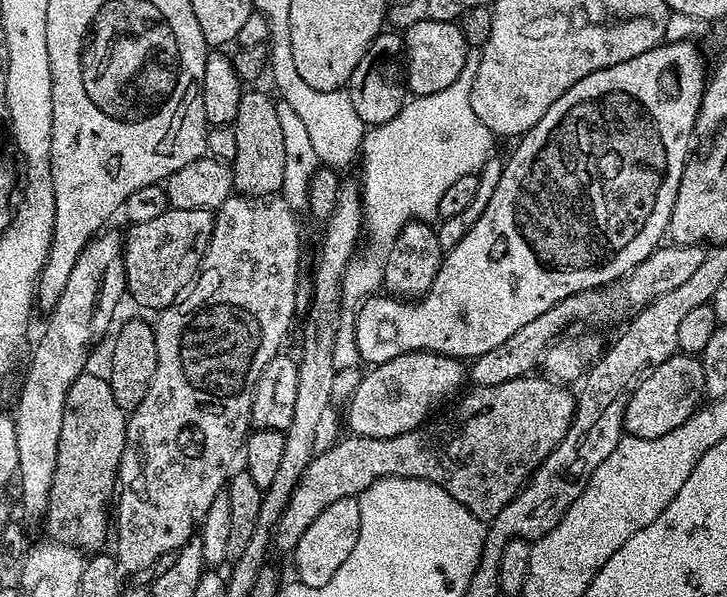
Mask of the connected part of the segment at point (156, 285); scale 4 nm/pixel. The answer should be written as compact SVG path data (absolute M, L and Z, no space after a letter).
M168 208L166 214L150 222L131 225L127 229L128 236L126 232L122 240L126 292L130 300L132 296L133 302L144 308L163 310L181 299L182 293L195 281L200 271L215 221L215 215L210 210Z

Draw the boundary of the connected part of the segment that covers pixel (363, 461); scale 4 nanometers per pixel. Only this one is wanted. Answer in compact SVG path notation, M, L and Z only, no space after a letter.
M544 374L519 376L510 382L502 382L499 386L473 387L472 392L466 393L464 397L461 395L455 401L456 409L445 420L433 419L409 433L388 438L348 434L345 440L330 445L325 452L317 451L306 466L300 481L290 494L285 512L276 524L275 547L291 553L298 546L298 538L306 534L306 526L310 526L310 522L314 522L314 518L318 518L318 514L322 514L322 510L330 506L330 502L338 502L338 498L359 497L373 482L384 476L417 476L420 480L434 482L442 486L442 490L446 490L450 498L462 502L462 506L466 506L470 514L490 522L519 494L520 489L528 483L529 476L552 453L554 446L558 446L558 442L566 438L566 430L570 430L570 422L576 413L577 398L577 393L568 388L571 387Z

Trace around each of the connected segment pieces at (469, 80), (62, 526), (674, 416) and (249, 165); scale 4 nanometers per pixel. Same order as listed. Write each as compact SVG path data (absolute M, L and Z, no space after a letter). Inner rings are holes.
M469 51L462 74L458 74L446 90L438 90L438 94L412 96L402 110L390 118L390 122L365 131L362 195L366 243L344 271L342 300L345 305L359 305L381 291L384 258L390 246L394 246L394 238L402 226L412 220L427 221L435 217L438 201L445 190L453 182L458 182L458 178L477 175L488 157L493 155L492 131L485 126L482 118L478 118L478 114L474 114L474 106L470 106L470 90L474 86L474 74L478 74L479 61L479 51Z
M85 370L70 386L66 394L66 409L81 408L84 411L84 456L76 448L65 447L58 454L58 466L54 470L54 486L50 486L50 502L42 521L48 531L47 539L58 544L70 544L81 550L100 550L105 546L104 539L110 536L110 505L118 488L120 459L124 444L128 440L128 416L114 402L107 379L95 376L92 370Z
M677 354L666 358L662 366L652 369L634 390L624 415L624 431L638 438L662 438L682 426L705 399L703 366L695 355ZM701 399L701 400L700 400Z
M245 90L242 102L238 102L236 123L233 127L237 153L234 155L230 167L232 169L232 187L242 196L275 196L280 192L282 177L286 171L286 149L282 139L282 129L278 123L277 101L271 100L264 92Z

